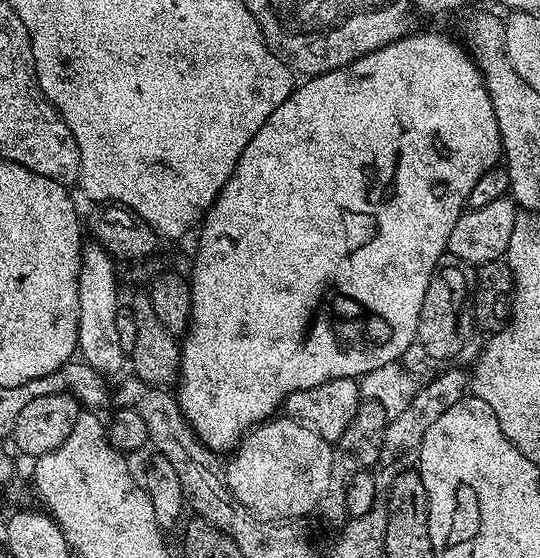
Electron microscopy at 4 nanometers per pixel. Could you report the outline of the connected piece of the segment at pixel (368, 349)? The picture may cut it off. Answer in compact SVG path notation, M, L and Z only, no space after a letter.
M419 31L404 35L401 39L396 39L393 43L387 44L386 47L375 49L371 53L359 57L354 63L347 64L346 67L340 67L322 75L306 78L302 82L305 83L302 87L301 84L294 86L293 91L287 97L287 101L283 101L283 105L279 105L279 109L275 109L275 113L271 113L271 117L267 117L263 129L259 129L259 133L255 133L255 137L251 137L251 141L247 141L247 149L243 149L231 177L223 185L223 189L217 195L217 200L213 202L212 207L209 208L209 212L207 212L203 222L200 224L201 244L197 247L197 253L195 252L195 262L191 274L191 286L193 289L191 317L189 318L189 329L185 332L181 343L181 373L175 384L175 394L177 403L181 407L181 412L185 415L189 424L192 425L197 436L214 453L222 453L221 451L225 451L224 453L232 452L237 444L257 424L274 418L278 414L279 408L284 404L285 398L291 393L295 393L299 389L311 389L315 385L323 385L323 381L331 381L339 377L357 379L362 375L371 373L371 369L379 369L379 365L398 362L402 358L400 355L409 346L414 346L417 338L417 326L419 325L419 309L423 305L423 293L427 293L427 281L431 281L431 273L446 254L451 229L455 229L455 221L459 221L462 211L466 210L467 200L471 189L475 186L475 181L479 181L479 177L483 177L483 173L487 173L487 169L498 166L503 155L501 134L495 117L495 109L491 105L491 97L485 88L485 78L481 76L481 71L477 64L473 62L472 54L462 44L461 48L455 40L448 39L447 36L440 35L437 31Z

